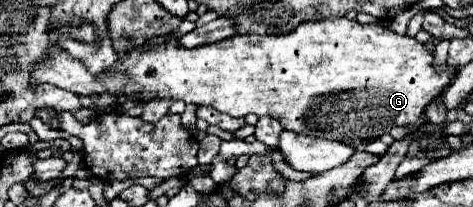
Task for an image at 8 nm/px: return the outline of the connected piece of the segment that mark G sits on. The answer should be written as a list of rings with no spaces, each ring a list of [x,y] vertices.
[[[328,17],[328,19],[322,19],[322,21],[306,21],[306,23],[300,23],[292,33],[288,35],[236,35],[236,37],[228,37],[228,39],[222,39],[218,43],[212,43],[212,45],[204,45],[204,47],[198,47],[198,49],[184,49],[180,47],[178,43],[170,43],[170,45],[158,45],[158,47],[152,47],[152,49],[142,49],[142,47],[136,47],[136,49],[130,49],[128,51],[128,59],[126,61],[116,61],[114,63],[116,67],[116,75],[112,79],[106,79],[104,73],[100,75],[92,75],[86,71],[86,67],[78,61],[78,59],[72,59],[68,57],[64,51],[60,51],[56,45],[50,49],[50,59],[44,63],[44,65],[36,65],[34,71],[32,71],[32,81],[34,83],[52,83],[56,87],[62,87],[62,89],[68,89],[72,93],[78,93],[78,95],[94,95],[94,93],[112,93],[112,95],[128,95],[128,97],[134,97],[140,93],[140,99],[144,101],[150,101],[154,97],[172,97],[172,99],[182,99],[186,103],[196,103],[196,105],[210,105],[230,117],[246,117],[248,113],[254,113],[258,117],[274,117],[282,123],[284,129],[288,131],[296,131],[296,133],[304,133],[304,135],[316,135],[316,137],[326,137],[326,139],[336,139],[336,141],[346,141],[348,145],[360,145],[360,143],[368,143],[368,141],[374,141],[378,139],[382,133],[390,131],[392,127],[396,125],[404,125],[404,127],[410,127],[414,125],[422,111],[438,97],[446,91],[446,87],[450,85],[450,81],[454,81],[456,77],[456,67],[448,67],[446,71],[438,71],[434,67],[434,53],[420,41],[416,41],[414,37],[408,37],[408,35],[398,35],[394,33],[392,29],[388,27],[380,27],[380,25],[360,25],[358,21],[350,21],[346,17]]]

